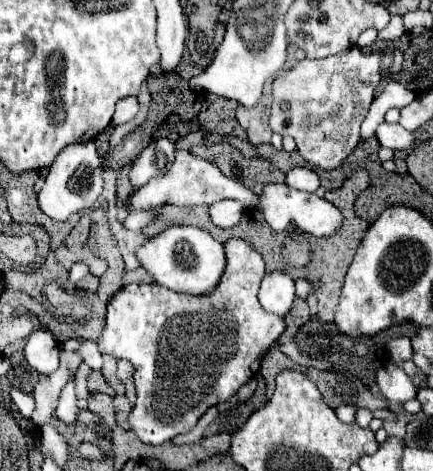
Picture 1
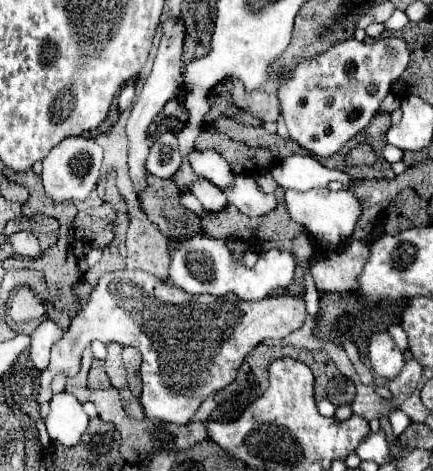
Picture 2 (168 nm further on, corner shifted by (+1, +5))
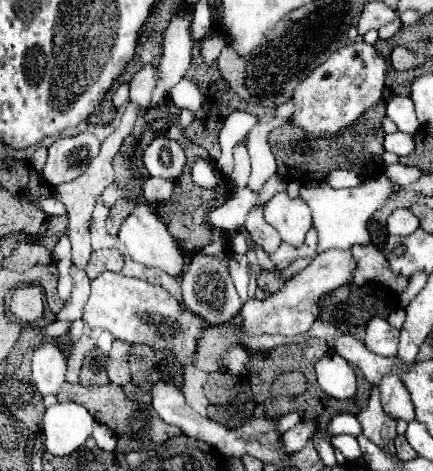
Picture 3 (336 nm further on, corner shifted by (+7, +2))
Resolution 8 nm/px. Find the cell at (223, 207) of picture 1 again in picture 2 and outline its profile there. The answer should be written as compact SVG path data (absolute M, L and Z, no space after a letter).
M196 182L190 192L202 202L202 206L210 212L222 212L226 208L226 198L222 196L222 192L218 192L212 184L206 184L206 182Z

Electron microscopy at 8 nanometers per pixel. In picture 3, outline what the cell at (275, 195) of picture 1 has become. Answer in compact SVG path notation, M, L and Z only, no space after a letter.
M384 173L366 177L358 187L352 189L332 189L326 181L316 181L316 183L306 183L300 187L300 197L310 205L312 217L314 217L314 227L318 231L318 253L326 249L350 249L354 245L368 245L370 231L368 231L368 219L372 217L374 211L382 209L386 203L390 203L398 195L400 187L388 179Z

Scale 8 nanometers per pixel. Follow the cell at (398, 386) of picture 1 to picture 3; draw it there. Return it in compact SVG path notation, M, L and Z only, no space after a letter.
M374 317L366 327L364 343L376 355L390 357L390 355L396 355L396 351L398 351L398 339L400 339L398 329L394 329L386 319Z

